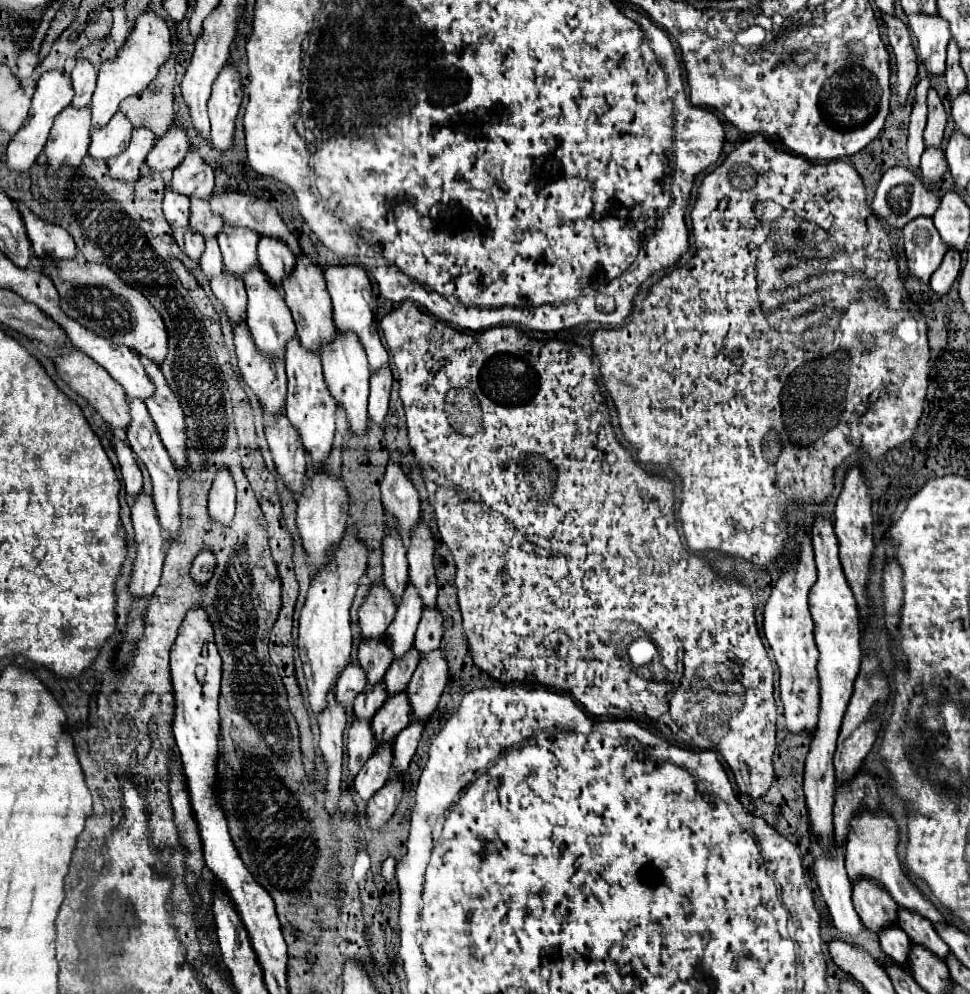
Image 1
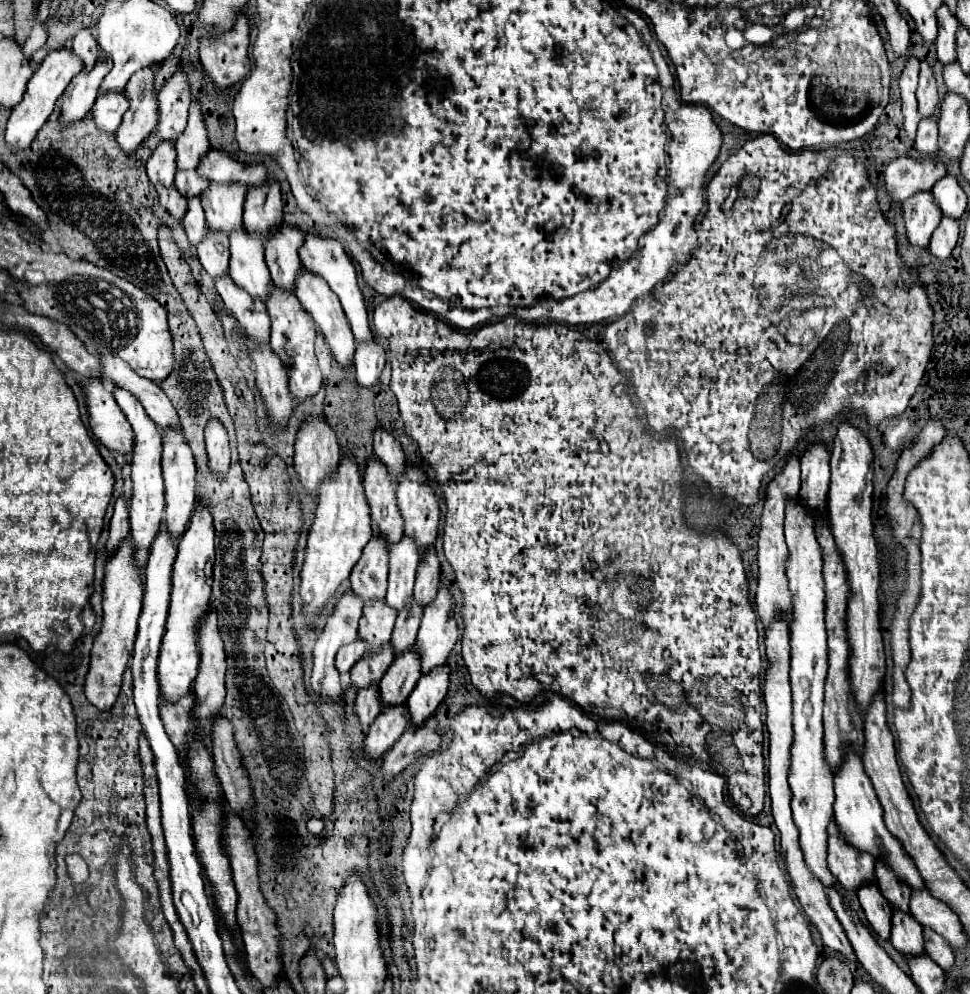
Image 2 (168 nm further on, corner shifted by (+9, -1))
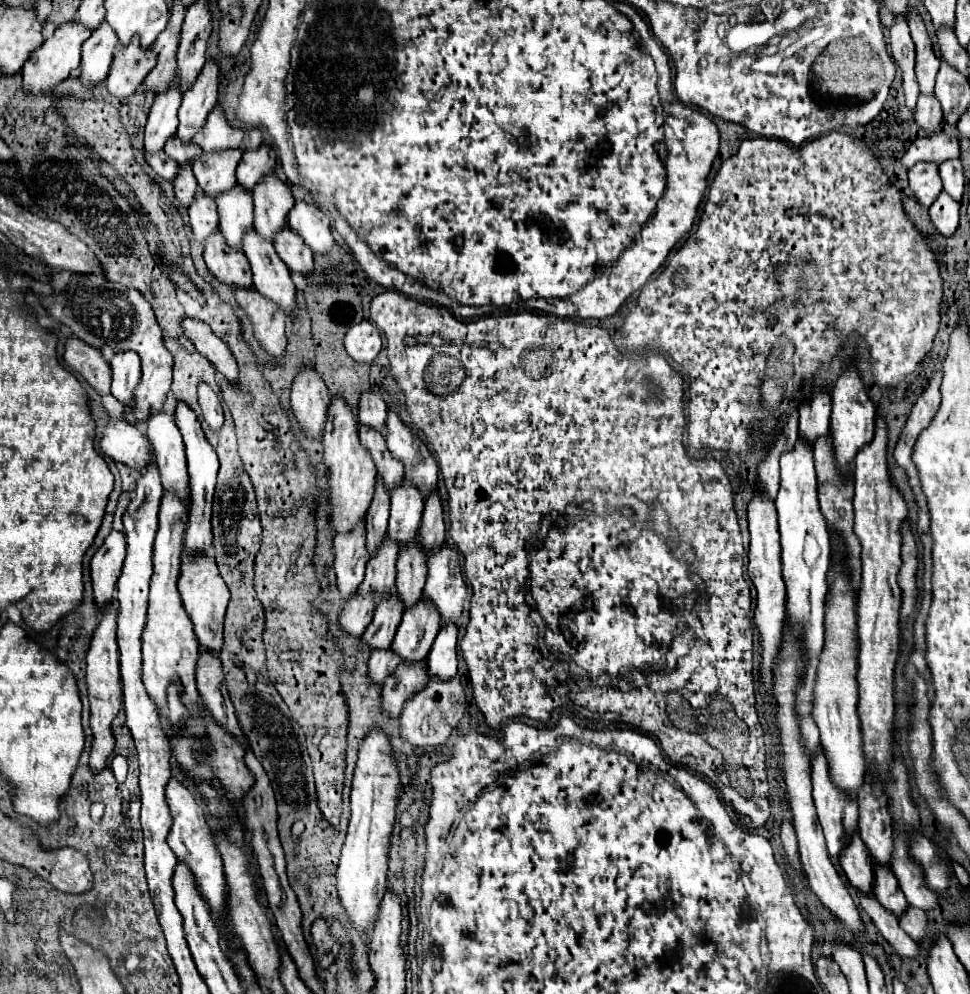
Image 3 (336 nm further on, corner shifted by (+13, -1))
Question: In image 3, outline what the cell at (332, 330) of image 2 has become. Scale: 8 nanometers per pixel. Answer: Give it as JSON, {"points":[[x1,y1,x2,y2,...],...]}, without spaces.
{"points":[[286,227,286,233,278,237,278,245,274,245,274,249,292,273,298,273,304,277,314,273,314,257,310,249,306,249,306,245,302,245,302,241,298,241,294,233,290,233,290,227]]}

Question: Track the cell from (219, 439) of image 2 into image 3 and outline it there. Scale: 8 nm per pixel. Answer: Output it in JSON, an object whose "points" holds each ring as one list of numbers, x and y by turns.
{"points":[[200,383,200,387,198,387,198,401,200,401,200,409,202,409,202,415,204,415,204,421,208,423,208,427,212,431,220,431,222,423,224,423,222,407,220,407,216,393,206,383]]}

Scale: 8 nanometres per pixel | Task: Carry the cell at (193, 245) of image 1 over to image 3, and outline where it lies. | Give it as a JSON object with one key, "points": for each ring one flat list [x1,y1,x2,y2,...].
{"points":[[164,151,158,155,158,157,146,157,146,161,148,161,148,165,156,171,156,175,158,177,162,177,164,181,174,181,174,177,178,175,178,163,174,163]]}

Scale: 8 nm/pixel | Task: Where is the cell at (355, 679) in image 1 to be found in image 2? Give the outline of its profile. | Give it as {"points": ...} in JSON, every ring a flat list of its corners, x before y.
{"points":[[352,641,350,645,344,645,336,653,336,669,340,673,348,673,352,669,352,665,358,659,362,659,364,653,366,653,366,645,362,645,362,641]]}

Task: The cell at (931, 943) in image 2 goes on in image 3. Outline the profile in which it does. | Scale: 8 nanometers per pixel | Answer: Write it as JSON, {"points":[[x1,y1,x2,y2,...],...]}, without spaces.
{"points":[[910,909,910,913,906,913,906,921,900,921,900,927,914,941,922,941,926,939,926,933,928,933,928,917,920,909]]}

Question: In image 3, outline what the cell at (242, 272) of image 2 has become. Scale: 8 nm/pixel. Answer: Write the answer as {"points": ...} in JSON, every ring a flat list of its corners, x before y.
{"points":[[238,185,218,201,220,233,224,235,228,247,242,251,246,233,254,227,254,205,252,193,242,193]]}

